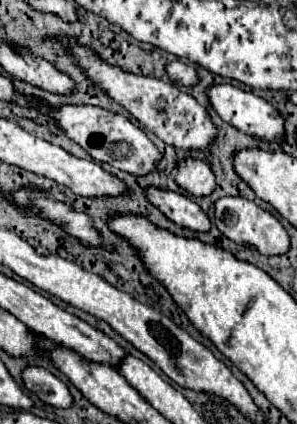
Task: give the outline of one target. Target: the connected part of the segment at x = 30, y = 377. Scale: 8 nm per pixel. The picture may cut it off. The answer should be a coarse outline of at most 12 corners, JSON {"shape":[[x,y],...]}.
{"shape":[[26,368],[24,384],[44,404],[70,408],[68,386],[44,368]]}

